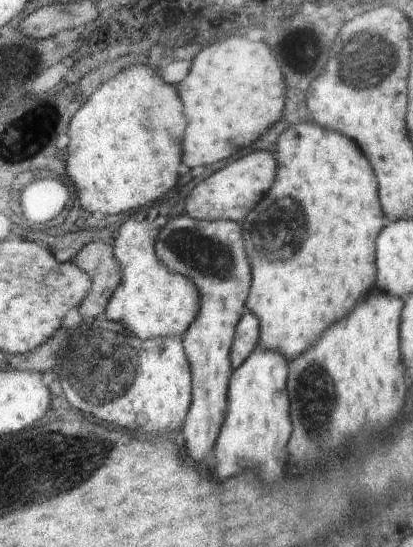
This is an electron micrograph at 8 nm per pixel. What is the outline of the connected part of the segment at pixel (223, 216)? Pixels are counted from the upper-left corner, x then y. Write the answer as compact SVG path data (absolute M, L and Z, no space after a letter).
M260 150L248 153L241 159L229 163L213 174L205 174L203 181L193 187L186 201L186 213L198 220L233 220L241 222L244 217L261 201L275 181L277 162L273 153Z

